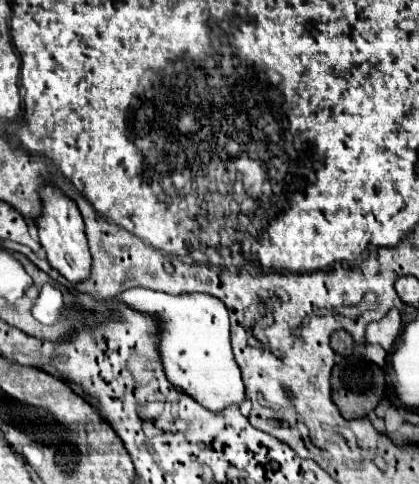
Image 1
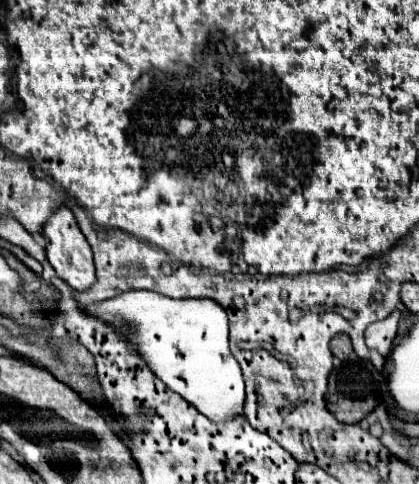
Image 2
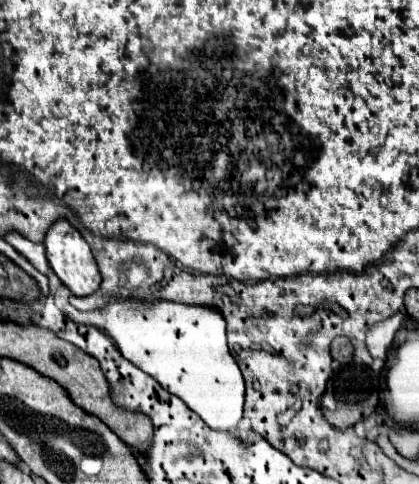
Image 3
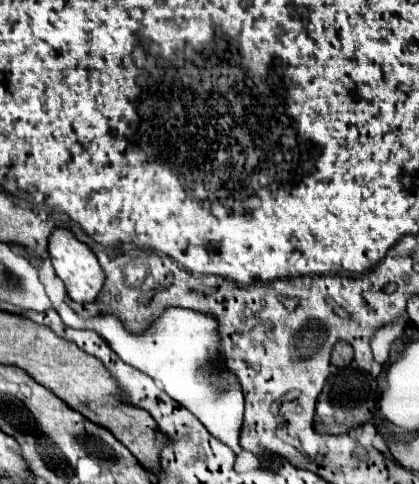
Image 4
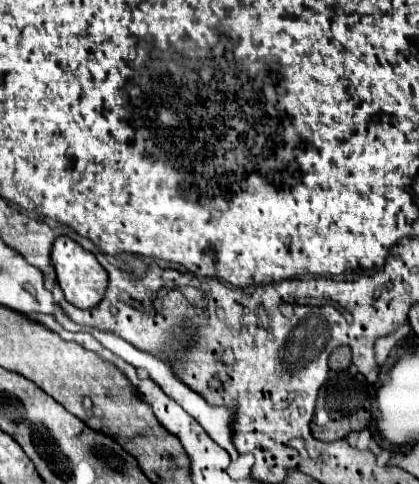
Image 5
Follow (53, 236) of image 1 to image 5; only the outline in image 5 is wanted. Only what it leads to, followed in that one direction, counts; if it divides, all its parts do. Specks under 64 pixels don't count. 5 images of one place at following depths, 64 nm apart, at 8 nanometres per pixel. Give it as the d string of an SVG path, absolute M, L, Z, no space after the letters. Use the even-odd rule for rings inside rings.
M60 236L52 246L52 266L56 270L56 278L64 292L64 298L70 304L74 304L76 308L82 308L82 310L88 310L88 308L94 308L100 304L100 300L104 298L106 288L108 288L108 274L98 264L94 254L84 250L80 244L70 240L68 236Z

